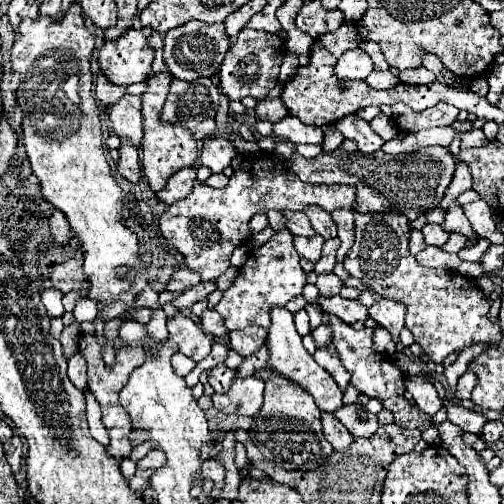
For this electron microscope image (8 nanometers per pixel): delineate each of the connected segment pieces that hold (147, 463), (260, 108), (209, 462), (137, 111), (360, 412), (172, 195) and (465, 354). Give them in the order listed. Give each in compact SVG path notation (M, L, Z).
M154 449L137 462L137 469L158 469L166 463L166 456L162 450Z
M280 97L278 99L264 99L254 109L254 117L256 119L266 119L266 121L272 121L272 123L280 121L286 115L288 115L288 109L284 107L284 103L282 103Z
M206 459L202 463L202 473L200 473L204 479L210 479L214 481L214 489L212 489L212 497L214 499L220 499L220 493L222 493L222 487L224 487L224 467L218 459Z
M124 95L108 107L108 117L120 139L130 139L134 145L142 141L142 95Z
M344 405L334 411L334 417L350 431L354 437L370 437L378 429L378 419L364 405Z
M184 167L182 171L174 173L174 175L168 179L166 189L158 191L156 197L158 197L164 205L172 205L174 201L184 199L184 197L192 191L194 183L196 183L196 167Z
M472 345L464 349L459 354L457 360L449 368L444 370L443 373L447 378L447 382L452 392L455 392L457 381L467 370L470 361L478 356L484 349L484 345Z

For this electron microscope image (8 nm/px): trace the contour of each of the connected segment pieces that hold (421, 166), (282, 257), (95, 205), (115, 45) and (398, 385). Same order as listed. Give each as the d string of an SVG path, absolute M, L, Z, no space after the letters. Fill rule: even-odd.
M422 147L412 153L388 155L384 151L376 151L372 155L364 155L360 151L348 153L341 149L332 152L322 152L314 159L306 159L294 151L290 157L292 171L304 181L312 185L356 185L366 183L368 187L384 193L392 207L400 213L406 213L410 221L420 215L436 209L450 185L456 169L456 159L448 147Z
M288 229L274 233L274 237L252 251L248 261L242 265L236 281L232 287L224 291L224 297L216 305L216 311L224 317L224 327L228 331L244 329L248 325L258 325L268 329L270 327L270 309L276 305L286 305L290 299L302 295L306 285L306 273L300 267L300 257L292 245L292 233ZM260 265L268 265L268 273L260 269Z
M72 3L66 15L60 21L50 17L38 19L24 19L18 27L18 37L12 45L12 67L18 73L18 105L22 109L22 133L26 153L32 165L32 171L42 183L42 197L58 207L70 227L74 237L84 247L84 271L90 277L88 297L102 301L106 305L114 301L124 301L130 305L128 313L134 311L136 293L148 287L146 281L146 267L138 253L138 239L136 235L124 227L120 221L122 209L122 187L114 179L110 165L106 161L104 145L102 145L102 121L100 121L100 107L92 97L92 73L90 73L90 59L94 51L94 35L84 23L82 9ZM130 265L126 279L116 277L116 267Z
M150 27L130 29L126 35L120 35L116 41L106 41L100 49L98 63L114 85L132 85L146 81L150 65L154 61L154 49L148 45L148 37L154 33Z
M330 315L330 325L332 325L332 341L334 345L338 347L338 355L340 355L340 361L344 365L344 369L352 375L350 383L366 397L372 397L372 399L378 399L384 409L392 411L394 413L394 423L400 425L400 427L410 427L410 429L428 429L432 425L432 417L422 413L416 405L412 405L410 401L406 401L404 397L404 373L400 371L400 367L394 365L394 359L378 353L374 347L372 347L372 335L374 335L374 329L368 329L366 331L356 331L352 329L350 325L342 323L338 317Z

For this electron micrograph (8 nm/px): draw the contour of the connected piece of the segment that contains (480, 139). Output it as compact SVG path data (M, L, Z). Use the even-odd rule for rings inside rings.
M474 129L474 131L468 131L468 133L462 133L460 135L460 147L462 149L470 149L470 147L482 147L482 145L486 145L488 143L488 139L486 139L486 135L484 135L484 131L482 129Z

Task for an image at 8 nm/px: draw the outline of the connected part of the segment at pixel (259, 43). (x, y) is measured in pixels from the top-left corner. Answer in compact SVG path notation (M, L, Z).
M242 29L236 43L230 47L226 59L222 61L220 67L220 89L224 91L226 97L240 101L244 97L266 97L268 91L276 85L278 81L278 71L282 65L282 59L286 55L286 43L272 33L266 31L256 31L256 29Z

